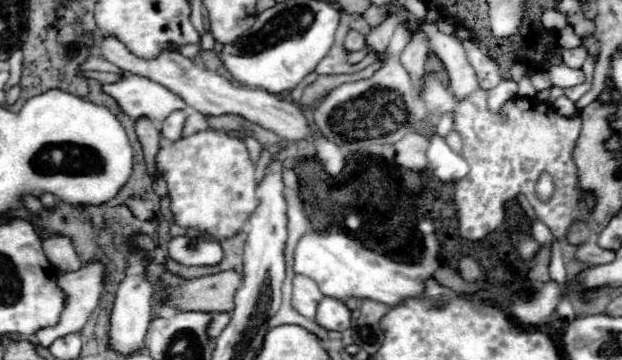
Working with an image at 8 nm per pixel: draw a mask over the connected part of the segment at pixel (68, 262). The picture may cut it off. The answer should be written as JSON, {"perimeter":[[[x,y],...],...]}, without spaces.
{"perimeter":[[[55,235],[51,239],[43,239],[43,251],[51,261],[51,265],[61,273],[77,271],[81,267],[81,261],[67,237]]]}

